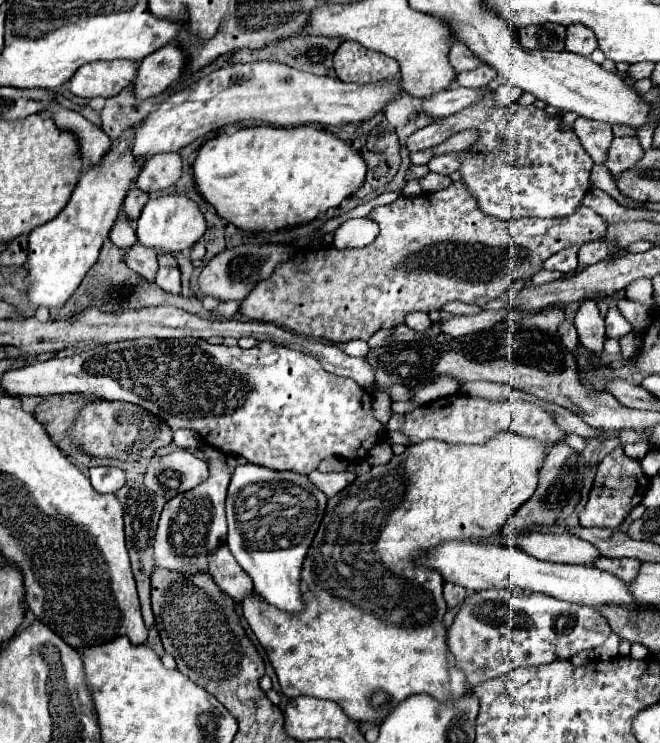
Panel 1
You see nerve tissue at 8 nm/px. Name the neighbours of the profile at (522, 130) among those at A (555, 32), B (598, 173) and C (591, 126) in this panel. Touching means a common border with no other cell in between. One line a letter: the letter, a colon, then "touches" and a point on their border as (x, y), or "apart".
A: apart
B: touches (590, 174)
C: touches (582, 144)

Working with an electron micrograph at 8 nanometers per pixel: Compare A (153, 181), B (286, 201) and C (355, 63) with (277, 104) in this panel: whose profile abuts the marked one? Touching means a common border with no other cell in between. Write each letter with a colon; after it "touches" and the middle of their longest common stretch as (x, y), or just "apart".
A: touches (159, 153)
B: touches (283, 127)
C: touches (363, 83)

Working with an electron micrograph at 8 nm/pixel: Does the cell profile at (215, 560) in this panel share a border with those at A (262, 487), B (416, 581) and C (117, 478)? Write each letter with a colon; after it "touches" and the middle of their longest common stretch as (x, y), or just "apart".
A: touches (240, 567)
B: touches (246, 597)
C: apart

